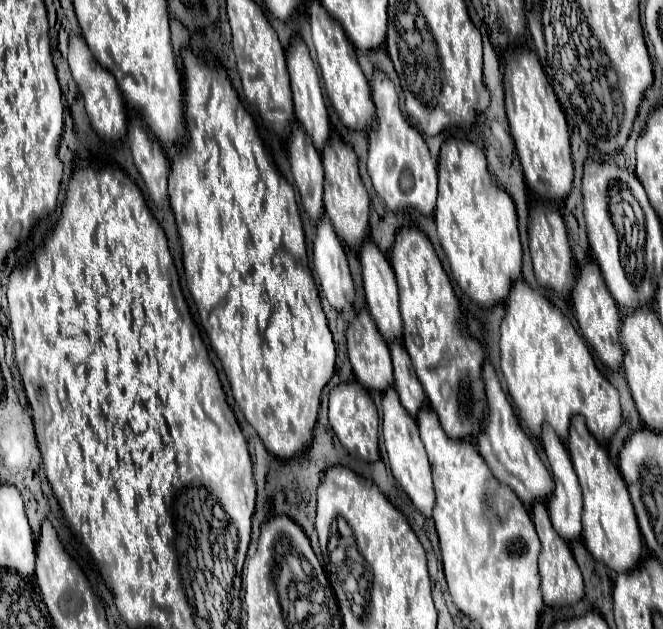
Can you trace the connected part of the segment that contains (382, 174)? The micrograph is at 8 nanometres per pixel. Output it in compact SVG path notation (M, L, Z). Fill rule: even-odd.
M383 70L373 72L371 80L371 98L375 104L377 114L377 126L369 132L369 160L367 160L367 172L373 182L375 192L379 198L385 200L385 204L391 210L407 210L417 208L421 214L431 214L435 210L438 190L437 162L429 156L429 148L421 136L421 132L411 126L401 108L399 108L399 92L395 90L395 84L387 78ZM409 168L413 174L413 190L403 192L401 190L401 172Z

